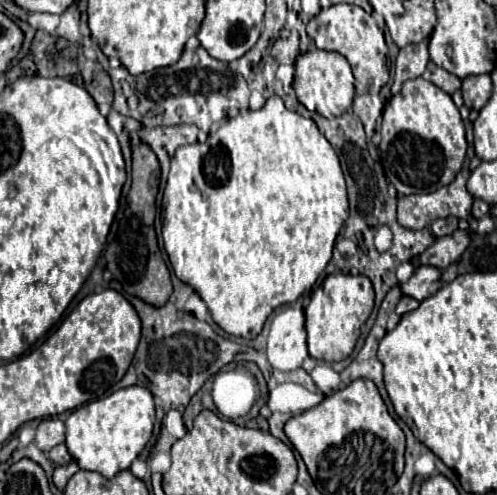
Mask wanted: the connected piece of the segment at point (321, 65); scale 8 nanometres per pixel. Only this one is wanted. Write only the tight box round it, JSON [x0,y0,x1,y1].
[293,50,355,118]

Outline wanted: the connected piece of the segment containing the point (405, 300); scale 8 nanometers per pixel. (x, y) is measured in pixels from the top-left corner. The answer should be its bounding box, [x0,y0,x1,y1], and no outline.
[395,296,419,316]

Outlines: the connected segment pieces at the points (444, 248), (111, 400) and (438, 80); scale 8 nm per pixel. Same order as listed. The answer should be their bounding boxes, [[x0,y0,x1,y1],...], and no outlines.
[[419,230,471,270],[65,386,155,478],[423,62,461,94]]

